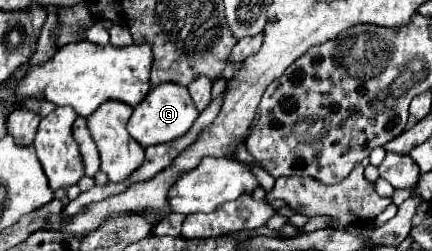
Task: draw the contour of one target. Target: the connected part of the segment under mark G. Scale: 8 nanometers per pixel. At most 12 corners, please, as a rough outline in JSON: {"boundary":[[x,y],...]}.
{"boundary":[[161,83],[133,109],[143,147],[185,135],[199,109],[187,87]]}

